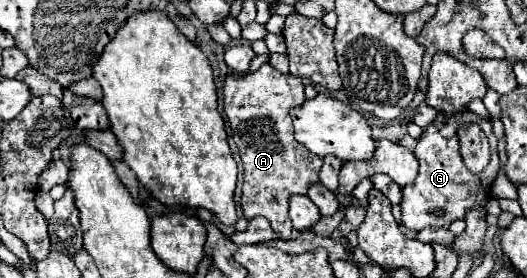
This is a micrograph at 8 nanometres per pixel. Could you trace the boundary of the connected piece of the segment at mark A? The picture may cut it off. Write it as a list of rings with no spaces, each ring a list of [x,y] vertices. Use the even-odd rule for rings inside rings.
[[[269,62],[263,64],[257,72],[249,72],[245,76],[227,74],[225,78],[223,110],[231,124],[233,140],[239,148],[241,162],[243,162],[243,196],[241,196],[243,214],[247,220],[255,216],[265,216],[281,240],[289,240],[293,232],[291,218],[289,218],[289,198],[293,194],[307,194],[309,186],[319,182],[319,170],[323,166],[321,158],[317,158],[315,154],[309,154],[293,138],[293,124],[289,118],[289,110],[295,106],[301,106],[303,102],[305,102],[305,94],[303,94],[301,78],[295,78],[291,74],[281,74]]]

